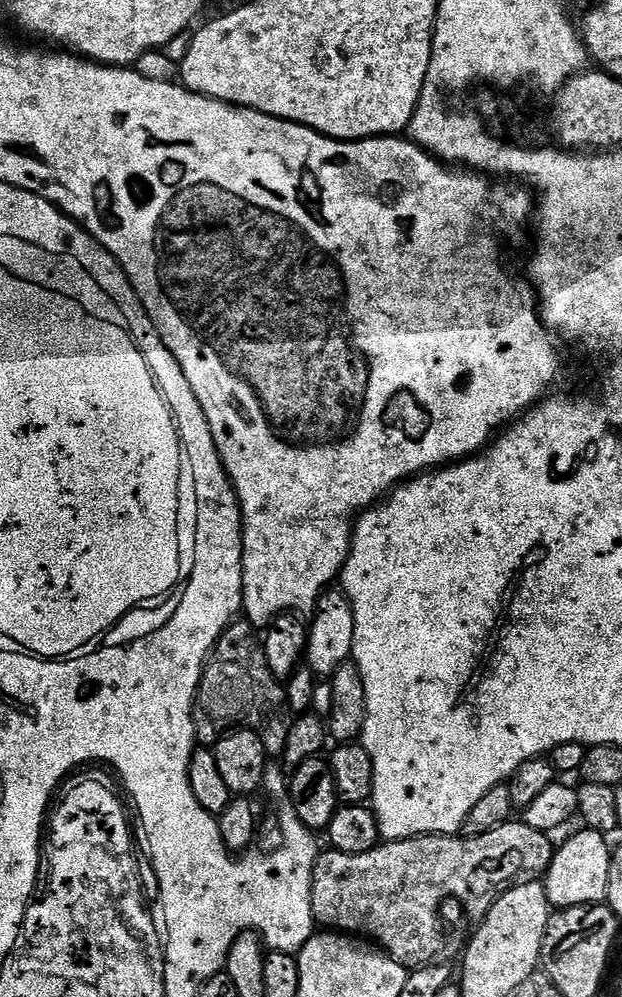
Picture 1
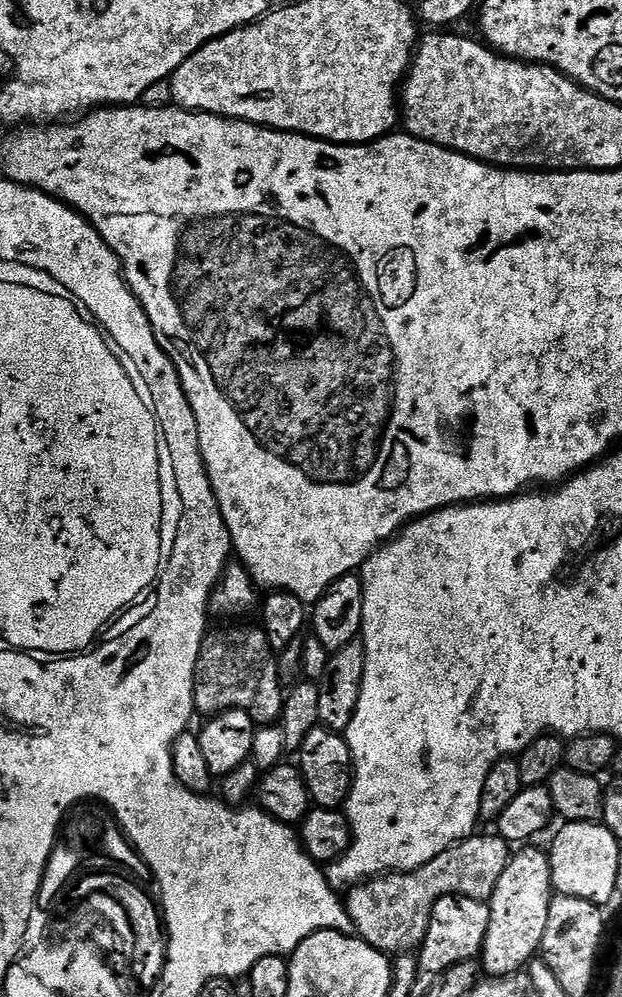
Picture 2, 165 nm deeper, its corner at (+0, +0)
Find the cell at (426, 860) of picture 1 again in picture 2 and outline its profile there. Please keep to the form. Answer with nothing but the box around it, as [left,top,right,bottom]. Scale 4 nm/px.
[346,834,510,954]

